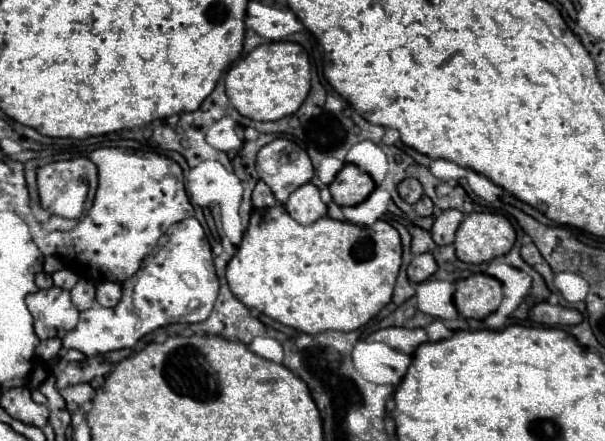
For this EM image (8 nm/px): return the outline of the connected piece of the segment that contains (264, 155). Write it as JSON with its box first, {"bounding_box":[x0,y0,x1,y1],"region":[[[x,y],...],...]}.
{"bounding_box":[256,137,313,203],"region":[[[278,137],[261,147],[256,157],[256,169],[260,179],[271,187],[275,199],[281,203],[313,177],[313,165],[305,149],[285,137]]]}

